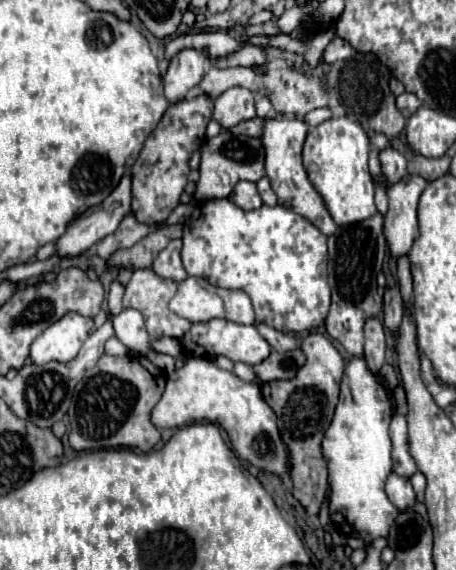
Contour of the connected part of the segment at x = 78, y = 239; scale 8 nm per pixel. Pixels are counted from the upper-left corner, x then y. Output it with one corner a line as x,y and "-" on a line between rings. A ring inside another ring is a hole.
125,174
121,184
111,192
111,196
97,204
97,208
85,210
79,218
75,218
67,232
57,240
57,252
61,256
79,256
87,252
95,242
115,232
123,216
129,212
131,202
131,176
-
111,202
119,202
115,210
109,210

